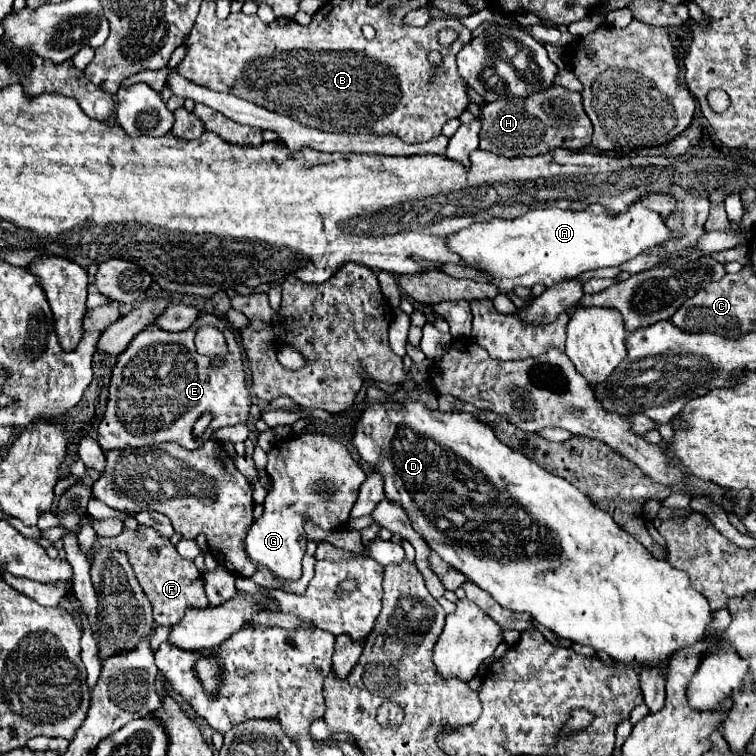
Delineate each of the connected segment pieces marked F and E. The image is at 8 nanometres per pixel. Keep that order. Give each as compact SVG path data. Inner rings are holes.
M139 527L139 531L129 531L125 529L121 535L117 537L99 537L95 539L89 557L93 557L99 549L119 549L123 553L127 553L131 567L135 571L135 577L139 581L139 585L143 587L143 593L149 597L151 607L153 607L153 619L157 625L175 625L179 621L179 617L183 617L187 605L193 607L207 607L207 595L203 589L203 575L201 571L195 567L195 563L191 559L183 559L175 545L169 539L163 539L155 529L149 527ZM151 547L157 549L157 555L151 553Z
M203 313L193 327L183 333L171 333L157 325L149 325L135 335L113 367L109 403L105 417L99 423L97 441L103 451L119 447L147 447L165 441L173 441L185 449L199 449L211 433L223 425L247 421L249 407L251 395L245 385L241 349L235 341L235 333L223 319ZM203 325L217 327L223 335L227 335L229 355L219 369L213 369L209 357L195 351L195 331ZM205 411L211 411L213 419L205 433L195 437L193 425Z

